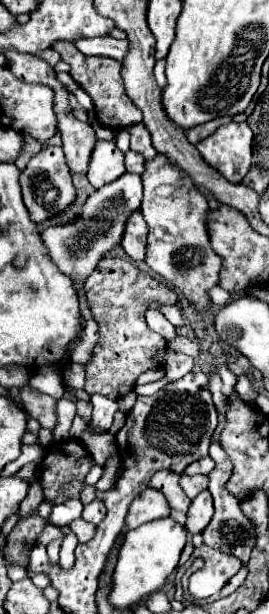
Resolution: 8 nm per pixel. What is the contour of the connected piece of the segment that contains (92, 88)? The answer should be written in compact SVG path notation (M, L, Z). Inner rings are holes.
M55 41L51 45L51 49L55 49L63 61L67 61L71 65L71 77L79 83L79 87L83 91L89 93L89 97L93 99L95 105L95 113L97 113L97 121L107 127L107 129L125 129L129 125L137 125L143 121L143 113L141 109L137 109L133 105L133 101L127 97L125 87L123 87L123 77L121 77L121 63L109 57L91 57L91 55L83 55L73 43L69 41Z

